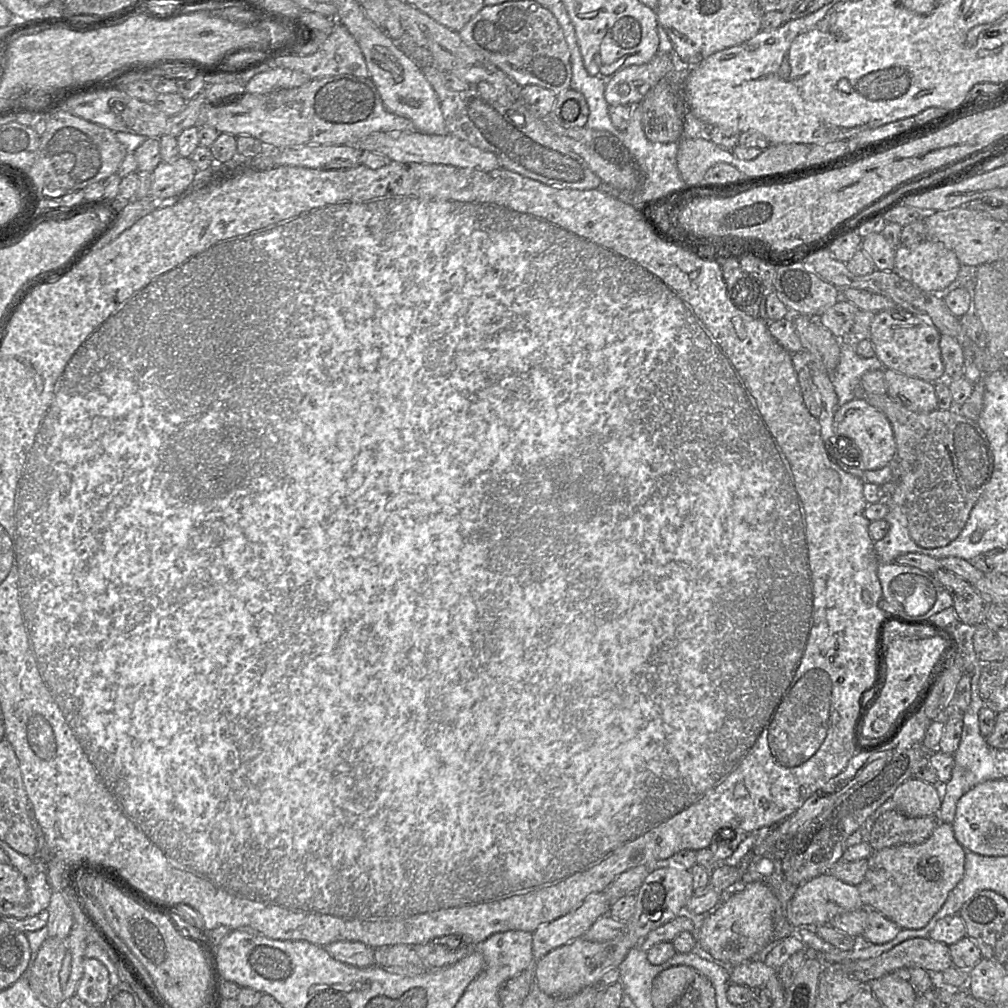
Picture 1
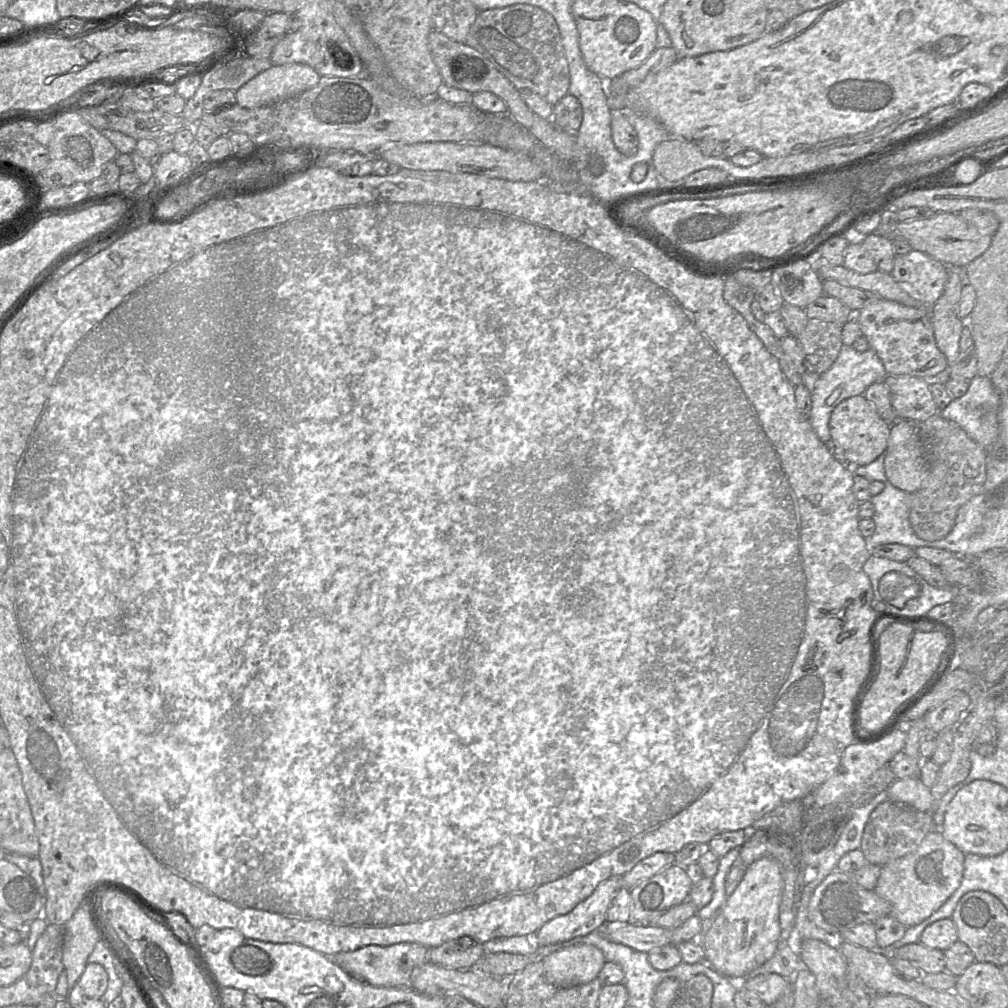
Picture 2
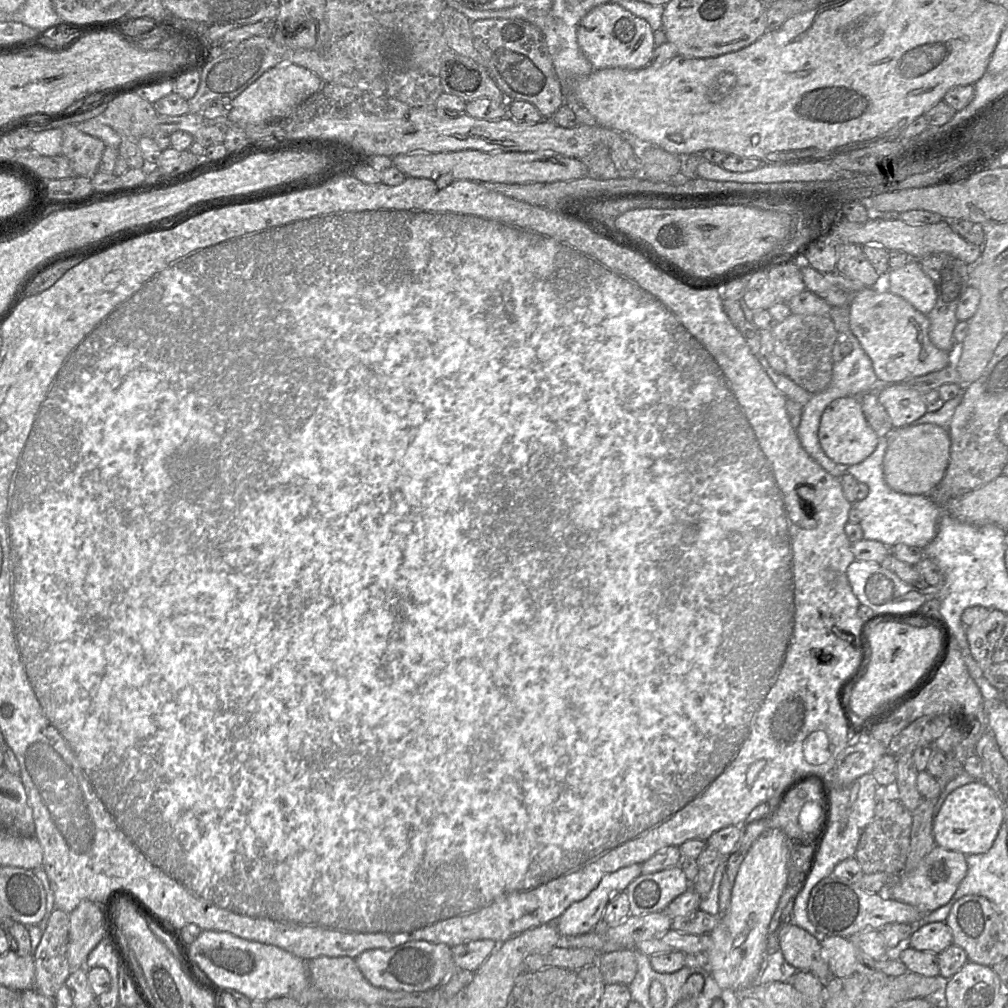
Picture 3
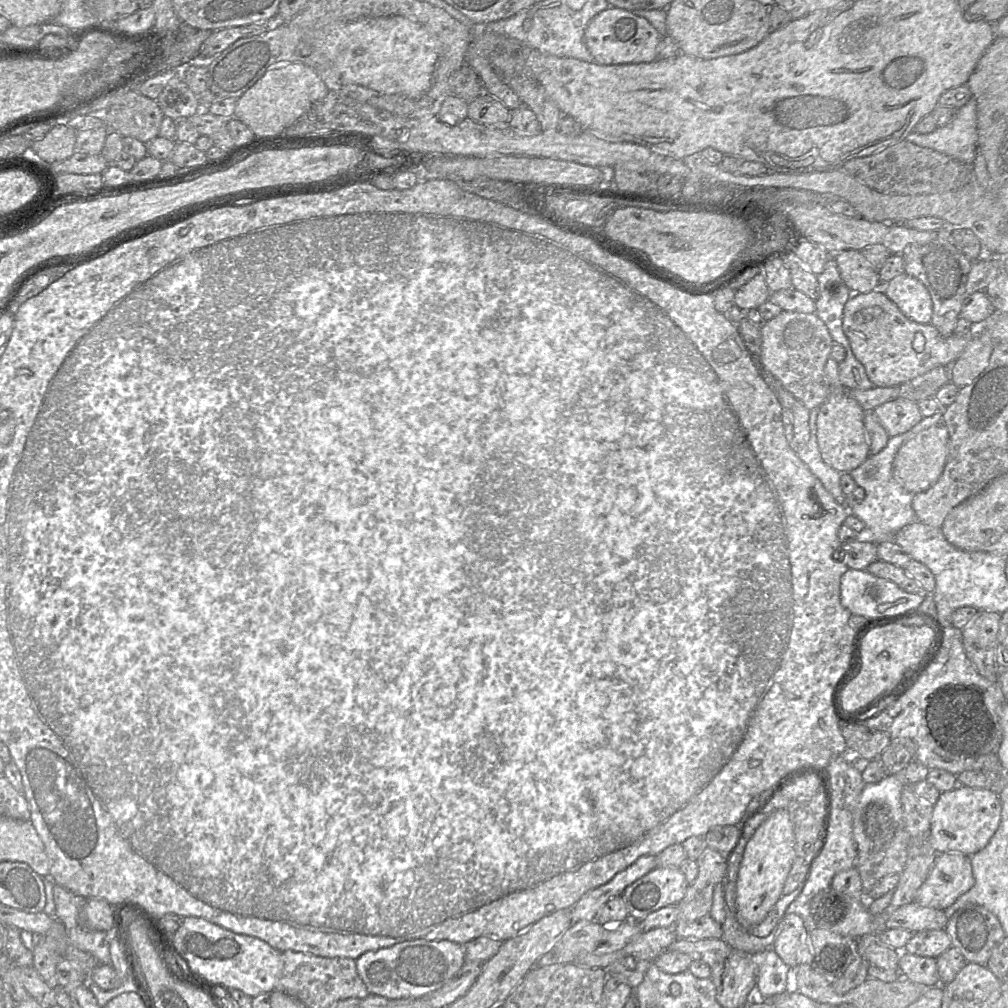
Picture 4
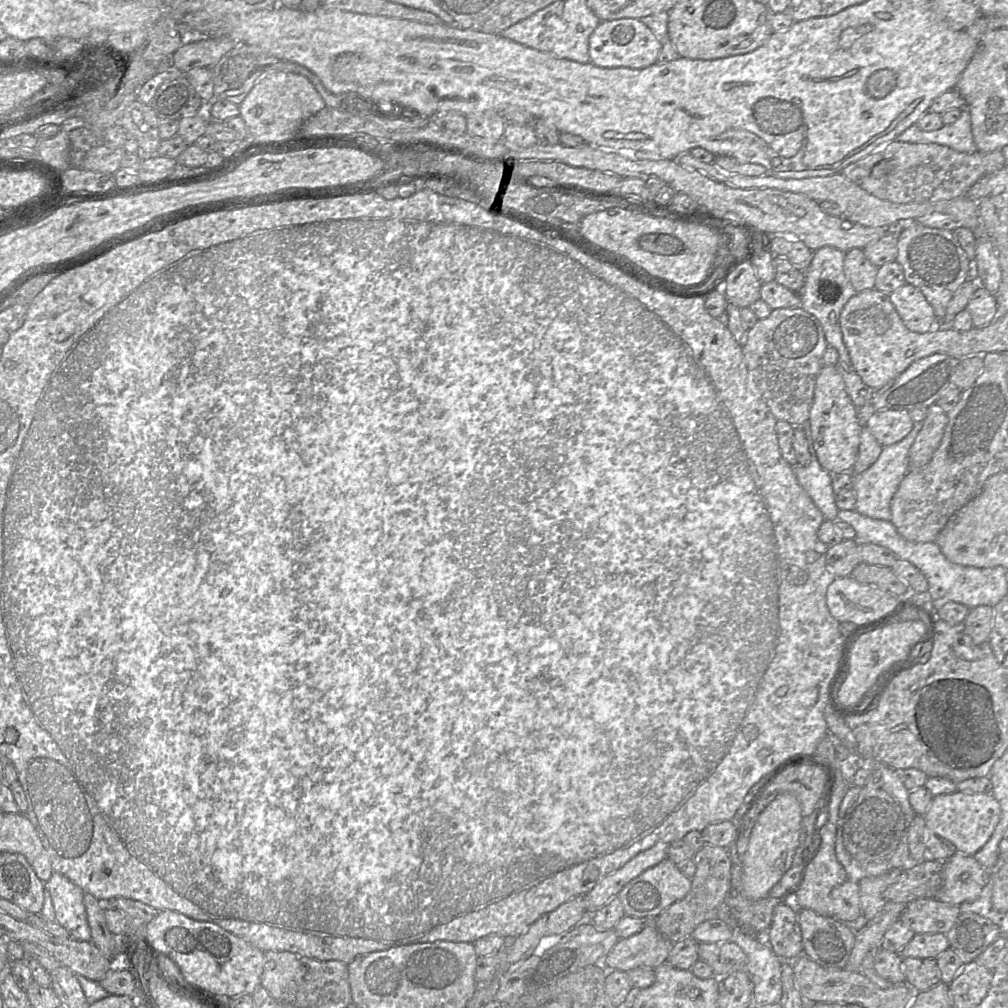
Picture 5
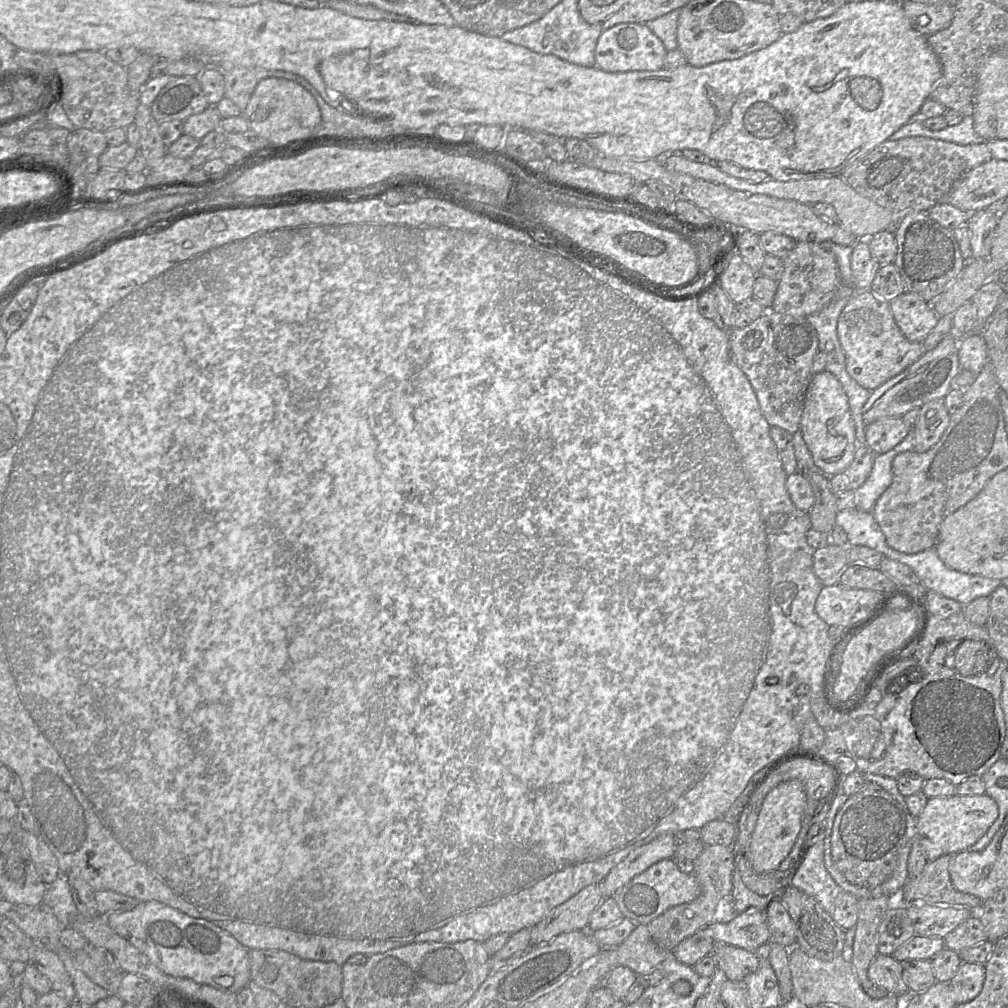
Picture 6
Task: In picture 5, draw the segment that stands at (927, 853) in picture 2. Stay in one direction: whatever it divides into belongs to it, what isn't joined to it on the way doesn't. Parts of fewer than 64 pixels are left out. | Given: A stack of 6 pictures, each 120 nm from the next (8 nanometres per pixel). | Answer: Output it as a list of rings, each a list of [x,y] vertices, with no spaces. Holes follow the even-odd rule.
[[[954,855],[944,862],[943,884],[935,899],[959,906],[976,899],[989,879],[990,872],[973,856]]]

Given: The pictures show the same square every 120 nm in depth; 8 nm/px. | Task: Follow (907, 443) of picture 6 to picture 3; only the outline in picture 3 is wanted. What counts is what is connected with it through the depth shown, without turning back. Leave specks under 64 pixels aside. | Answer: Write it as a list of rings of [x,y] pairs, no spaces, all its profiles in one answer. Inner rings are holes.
[[[887,438],[880,439],[869,457],[859,464],[847,467],[845,471],[869,487],[869,494],[865,499],[852,503],[852,506],[860,512],[863,539],[877,540],[888,547],[904,543],[924,548],[937,534],[938,521],[944,513],[944,507],[934,502],[931,496],[903,494],[887,485],[883,473],[883,460],[887,447]]]

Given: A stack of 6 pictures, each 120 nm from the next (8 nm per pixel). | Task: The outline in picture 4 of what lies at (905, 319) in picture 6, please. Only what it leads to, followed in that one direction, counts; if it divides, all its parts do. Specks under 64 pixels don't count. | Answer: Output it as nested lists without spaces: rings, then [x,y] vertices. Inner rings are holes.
[[[904,272],[880,287],[908,319],[920,324],[931,323],[933,302],[920,280]]]

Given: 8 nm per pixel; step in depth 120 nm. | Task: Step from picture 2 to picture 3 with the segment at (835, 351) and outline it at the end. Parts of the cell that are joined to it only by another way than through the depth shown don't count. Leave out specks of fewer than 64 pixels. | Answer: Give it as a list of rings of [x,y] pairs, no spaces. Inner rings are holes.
[[[791,314],[771,329],[775,353],[785,361],[785,375],[810,394],[824,391],[831,383],[832,352],[839,333],[829,316]]]

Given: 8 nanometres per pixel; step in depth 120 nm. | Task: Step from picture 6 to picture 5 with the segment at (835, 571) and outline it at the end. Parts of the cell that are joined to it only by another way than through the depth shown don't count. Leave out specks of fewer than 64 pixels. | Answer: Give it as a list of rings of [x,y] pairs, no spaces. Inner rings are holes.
[[[857,539],[843,540],[827,549],[826,563],[829,571],[836,577],[850,576],[852,570],[861,562]]]

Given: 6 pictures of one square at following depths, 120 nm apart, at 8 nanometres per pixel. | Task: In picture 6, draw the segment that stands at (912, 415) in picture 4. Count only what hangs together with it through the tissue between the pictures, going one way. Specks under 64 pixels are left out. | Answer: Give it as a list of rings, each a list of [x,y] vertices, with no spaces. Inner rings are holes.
[[[901,417],[882,418],[865,427],[864,443],[879,455],[893,449],[909,432]]]

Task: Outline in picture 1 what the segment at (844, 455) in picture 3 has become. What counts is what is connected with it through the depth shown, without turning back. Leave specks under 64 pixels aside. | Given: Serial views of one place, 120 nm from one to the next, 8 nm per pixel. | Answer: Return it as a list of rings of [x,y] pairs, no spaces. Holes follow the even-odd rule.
[[[864,398],[852,399],[837,409],[834,415],[834,431],[851,438],[860,451],[860,456],[854,462],[845,462],[845,459],[834,451],[836,464],[842,470],[843,466],[863,471],[881,469],[896,458],[896,442],[890,421],[882,411],[870,405]]]

